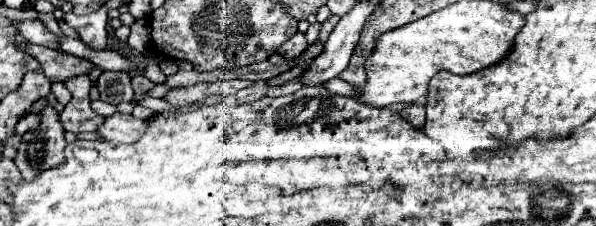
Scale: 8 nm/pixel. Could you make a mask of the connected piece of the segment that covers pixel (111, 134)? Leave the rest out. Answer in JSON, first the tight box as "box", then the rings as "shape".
{"box":[96,114,146,142],"shape":[[[112,114],[106,116],[100,128],[96,130],[104,140],[118,140],[118,142],[136,142],[142,132],[146,130],[146,120],[136,120],[132,114]]]}

